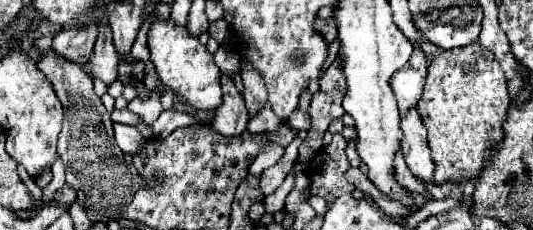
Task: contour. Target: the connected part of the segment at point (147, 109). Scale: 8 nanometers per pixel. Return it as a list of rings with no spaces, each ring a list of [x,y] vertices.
[[[151,92],[151,96],[149,96],[147,100],[139,100],[139,98],[131,100],[131,102],[127,104],[127,110],[131,110],[133,114],[139,114],[139,116],[145,120],[145,124],[149,124],[149,126],[151,126],[151,124],[157,120],[157,116],[163,112],[157,92]]]

